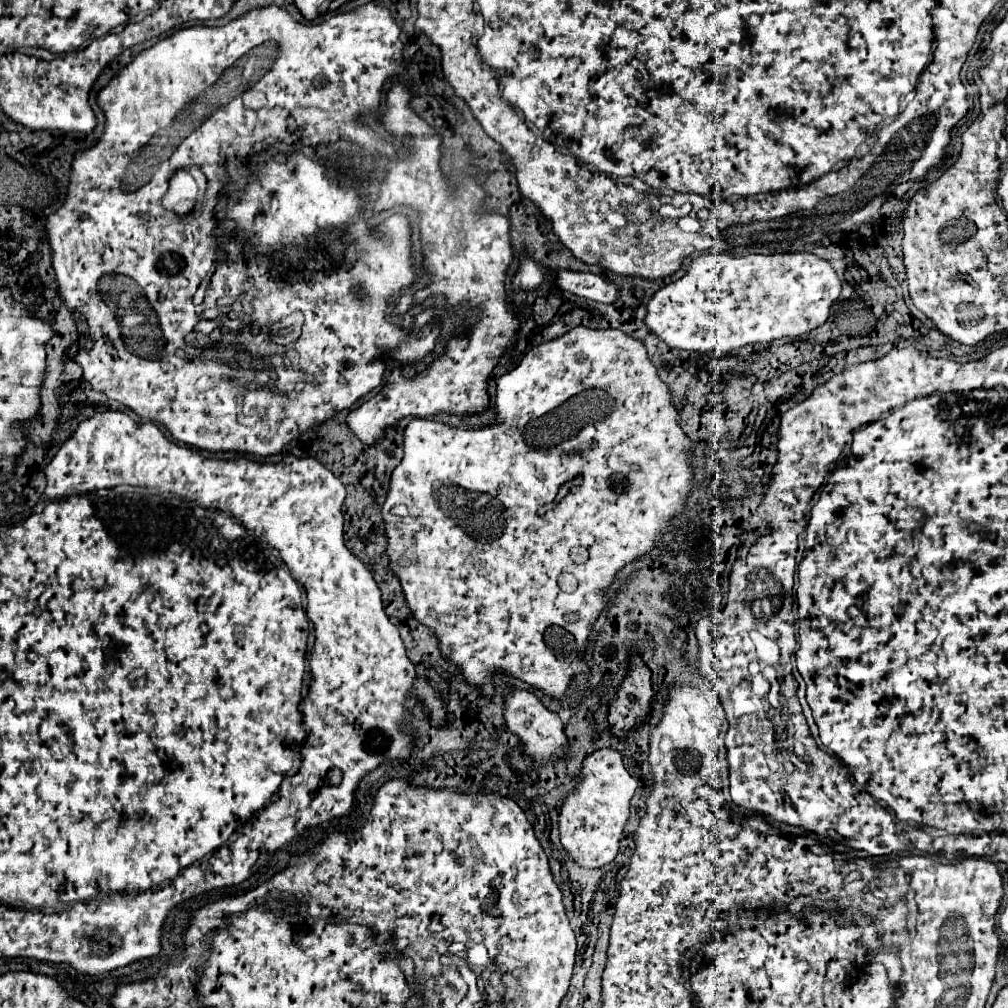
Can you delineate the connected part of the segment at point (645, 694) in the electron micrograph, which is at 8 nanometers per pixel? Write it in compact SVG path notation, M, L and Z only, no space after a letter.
M641 655L629 657L629 669L609 707L611 731L623 737L651 711L651 671Z

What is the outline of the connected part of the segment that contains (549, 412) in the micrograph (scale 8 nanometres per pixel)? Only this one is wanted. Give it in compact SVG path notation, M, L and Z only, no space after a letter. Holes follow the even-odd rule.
M577 327L569 333L565 333L563 337L557 337L553 341L533 347L523 357L519 367L513 369L513 373L507 373L497 379L495 409L497 409L497 423L493 427L479 429L479 431L471 431L471 429L463 431L457 427L447 427L445 423L439 423L439 421L427 421L427 419L413 419L407 425L405 443L403 443L405 457L403 457L401 465L391 475L391 487L387 493L387 501L383 505L383 519L385 519L385 527L387 527L387 541L389 541L387 555L391 559L391 571L401 579L401 587L403 587L407 605L413 611L413 615L423 625L427 625L429 629L435 631L435 635L439 637L439 643L441 643L441 653L445 657L449 657L455 665L461 667L467 683L481 687L483 697L493 695L493 685L491 685L489 677L495 669L507 671L513 677L523 679L531 687L543 689L551 697L563 697L573 675L577 671L589 671L585 661L579 657L585 655L591 627L607 601L607 597L603 593L605 587L611 585L615 573L623 565L639 559L643 553L647 553L651 547L655 547L655 541L659 539L659 535L663 535L669 529L669 519L679 515L679 511L685 509L685 497L689 495L689 489L693 487L693 475L689 469L691 441L679 427L679 413L671 403L669 387L657 377L657 369L649 361L643 341L639 341L619 329ZM575 477L583 477L583 485L573 487L571 493L565 499L561 499L553 511L537 515L539 507L551 503L557 497L559 487ZM485 495L489 495L497 501L485 501ZM399 505L407 507L405 517L391 513L391 507L399 507ZM573 545L585 545L589 549L587 563L577 565L569 557L569 551ZM565 571L573 573L579 581L579 587L573 593L563 593L557 585L557 577ZM571 613L579 615L575 623L569 623L565 619Z

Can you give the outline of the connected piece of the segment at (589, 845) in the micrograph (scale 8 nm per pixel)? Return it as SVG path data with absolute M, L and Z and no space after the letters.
M597 749L597 751L593 751L591 755L587 755L583 759L581 781L575 787L575 791L565 795L565 799L561 801L563 807L559 811L559 841L577 865L581 865L585 869L597 869L597 867L603 867L603 865L611 863L617 857L619 841L625 835L623 829L625 829L625 823L627 823L627 817L629 817L629 801L631 801L635 789L637 789L637 781L623 767L619 751L615 751L615 749Z

